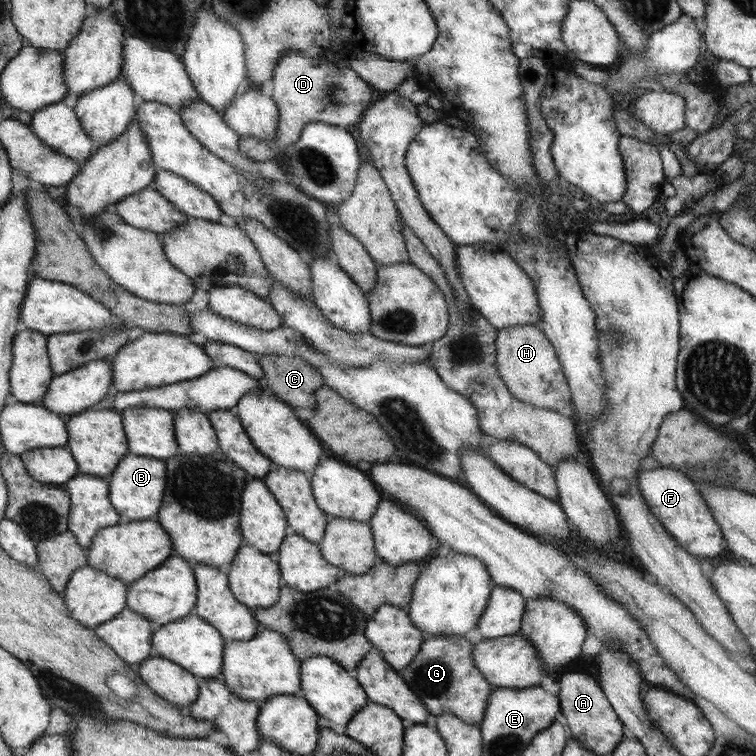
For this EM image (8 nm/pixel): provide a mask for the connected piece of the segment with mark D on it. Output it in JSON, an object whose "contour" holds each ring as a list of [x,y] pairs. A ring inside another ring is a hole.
{"contour":[[[291,52],[283,56],[275,66],[274,93],[272,99],[278,109],[278,136],[275,142],[267,144],[255,138],[240,140],[239,146],[243,154],[254,158],[256,162],[274,160],[278,154],[299,141],[304,128],[310,123],[325,122],[332,126],[348,126],[360,120],[364,110],[372,102],[372,90],[364,82],[364,78],[356,74],[351,66],[336,65],[324,61],[321,57],[308,58],[299,52]]]}

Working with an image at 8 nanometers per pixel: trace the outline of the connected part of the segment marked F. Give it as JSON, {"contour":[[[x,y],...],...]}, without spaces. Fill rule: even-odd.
{"contour":[[[666,467],[640,469],[636,479],[647,506],[650,506],[652,513],[664,524],[668,534],[671,534],[688,554],[712,558],[722,552],[722,546],[726,546],[722,527],[716,521],[710,505],[694,479],[688,478],[682,470]]]}

